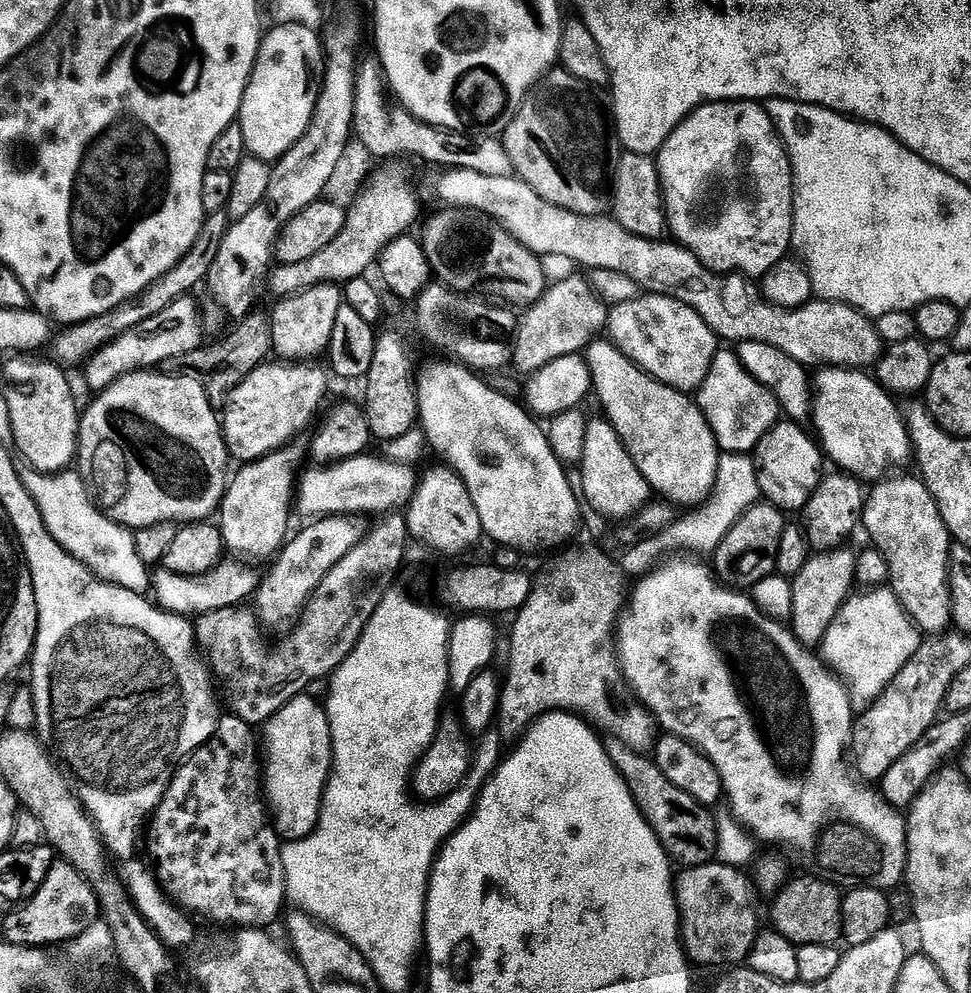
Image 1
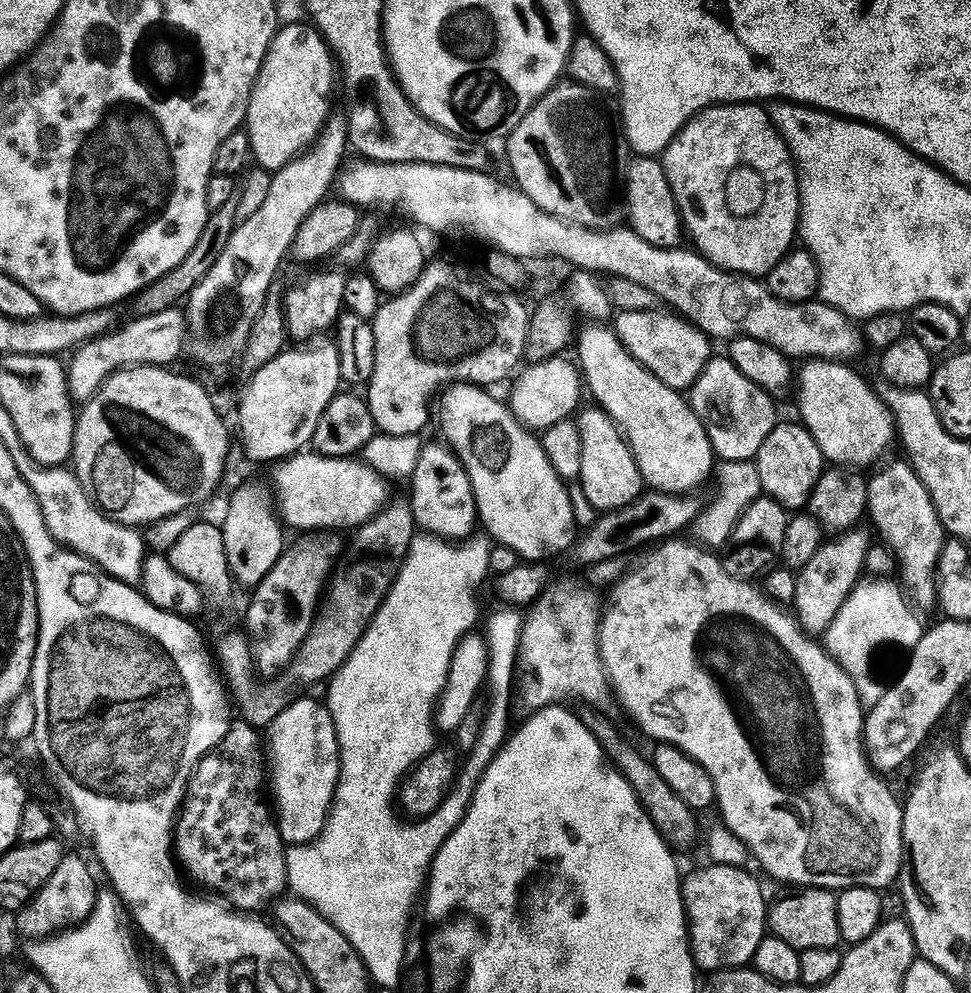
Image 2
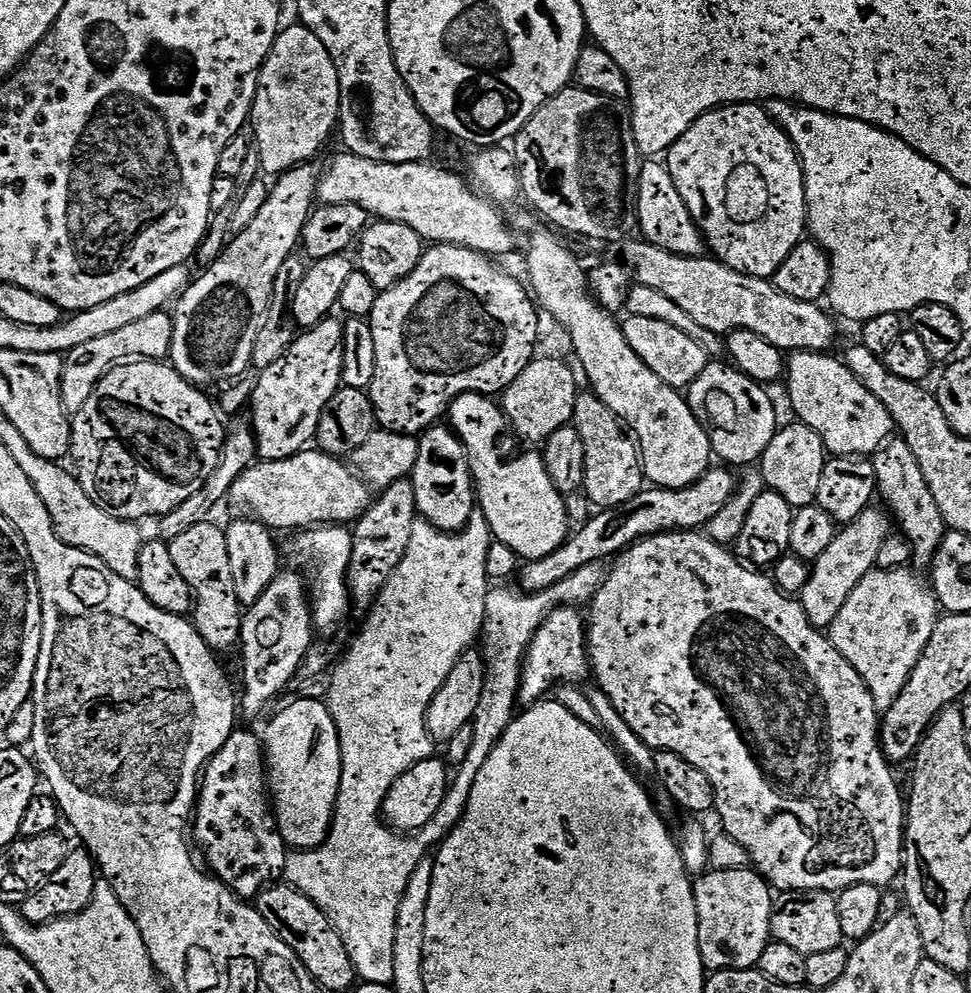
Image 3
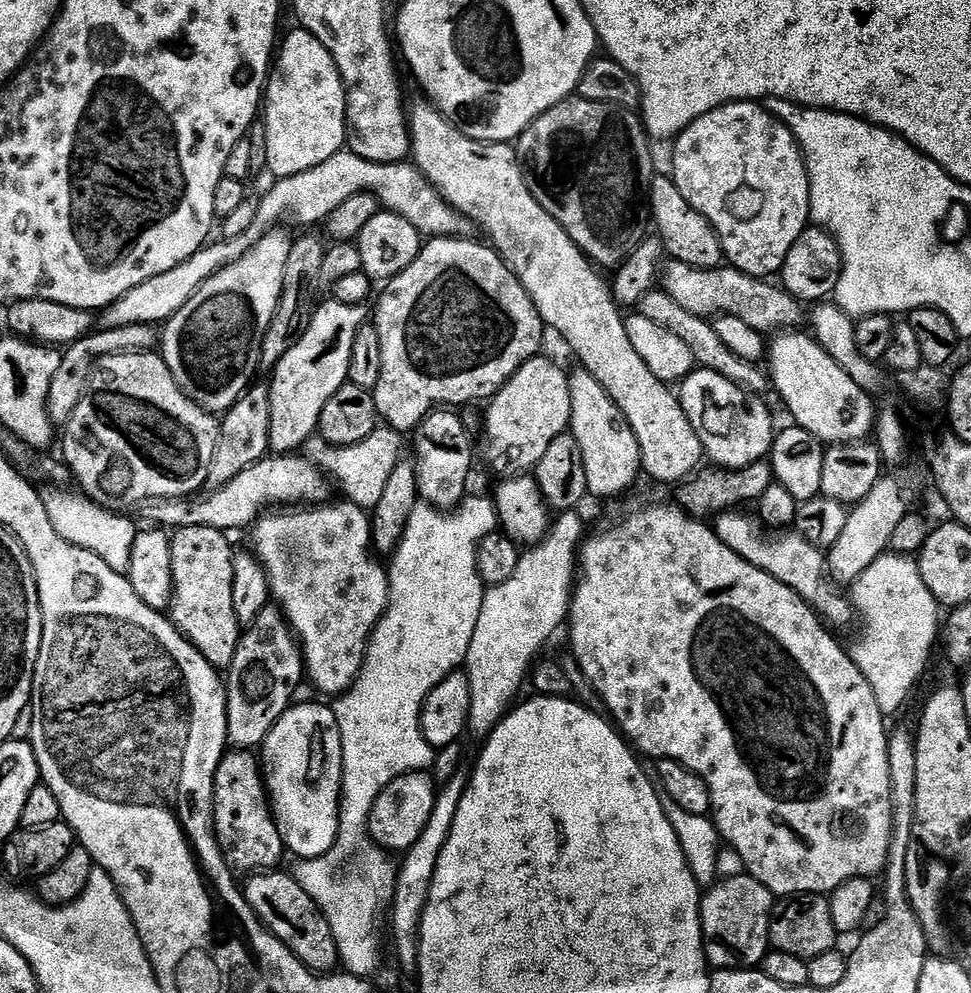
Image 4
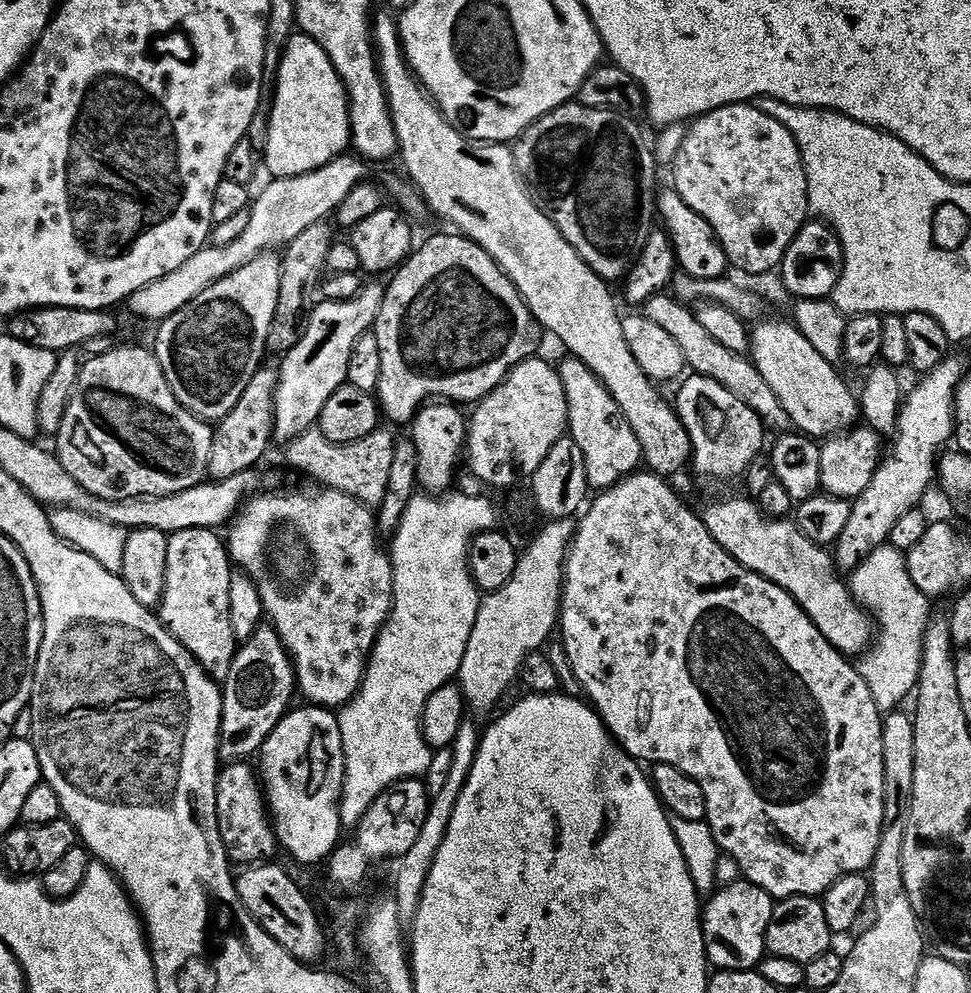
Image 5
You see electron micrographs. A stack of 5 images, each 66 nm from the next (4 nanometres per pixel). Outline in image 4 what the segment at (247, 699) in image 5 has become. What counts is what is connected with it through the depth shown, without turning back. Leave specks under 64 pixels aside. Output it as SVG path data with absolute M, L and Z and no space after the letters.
M279 607L263 608L252 624L243 629L232 664L226 669L226 687L228 690L228 738L237 749L256 750L263 745L272 727L283 712L292 704L292 695L296 687L306 676L306 665L301 645L283 611Z

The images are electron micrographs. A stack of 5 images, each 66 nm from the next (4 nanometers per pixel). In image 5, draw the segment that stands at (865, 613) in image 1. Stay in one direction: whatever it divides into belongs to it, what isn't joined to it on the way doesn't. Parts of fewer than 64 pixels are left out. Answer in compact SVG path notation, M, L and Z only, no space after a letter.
M885 546L875 548L866 559L851 573L850 587L853 596L869 613L874 614L875 623L878 625L878 635L874 643L864 653L858 664L861 678L866 682L874 702L879 706L881 713L897 711L904 699L915 693L920 682L920 667L924 657L924 636L928 633L930 615L928 616L929 597L922 594L922 590L914 584L908 569L905 553L897 548Z

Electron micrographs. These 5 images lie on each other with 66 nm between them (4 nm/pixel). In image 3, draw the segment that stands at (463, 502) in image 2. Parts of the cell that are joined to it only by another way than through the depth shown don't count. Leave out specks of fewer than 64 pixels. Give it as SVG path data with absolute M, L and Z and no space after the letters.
M433 426L419 437L417 462L410 479L414 486L416 511L427 523L442 532L459 534L477 511L476 489L462 442L451 427Z

